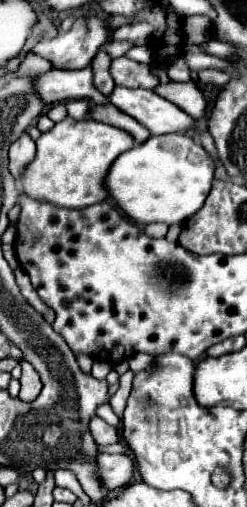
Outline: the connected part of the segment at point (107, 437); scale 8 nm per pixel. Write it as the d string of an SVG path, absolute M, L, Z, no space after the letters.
M95 416L89 426L91 426L91 434L93 434L93 438L95 438L95 442L99 446L109 446L109 444L121 442L117 430L113 426L109 426L105 420L101 420L101 418Z

